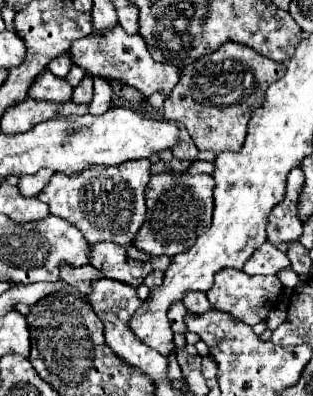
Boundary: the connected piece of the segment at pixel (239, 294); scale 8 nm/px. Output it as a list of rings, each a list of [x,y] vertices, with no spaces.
[[[221,269],[215,273],[215,283],[207,291],[207,297],[213,309],[227,311],[247,325],[257,325],[259,321],[267,319],[269,311],[277,305],[281,291],[283,285],[275,275],[247,275],[241,269]]]

